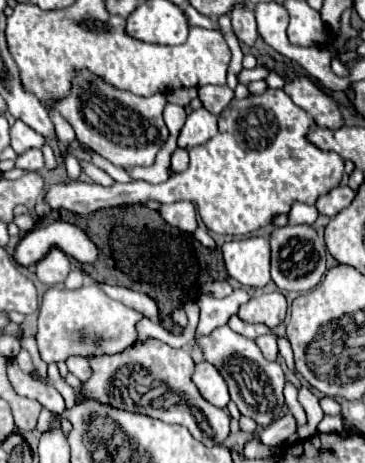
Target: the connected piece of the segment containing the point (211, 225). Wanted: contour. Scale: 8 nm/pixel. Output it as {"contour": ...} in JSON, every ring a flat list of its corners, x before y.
{"contour":[[267,89,263,95,251,95,241,101,233,99,219,115,219,133,189,151,191,163,183,173,171,175,159,185,147,181,113,183,111,187,81,181,59,183,49,187,47,203,53,209,85,215,125,203,191,201,197,205,207,229,221,235,247,235,269,225,277,213,289,213,293,201,313,205,323,191,339,185,343,159,307,141,305,135,311,123,309,115,283,89]]}

